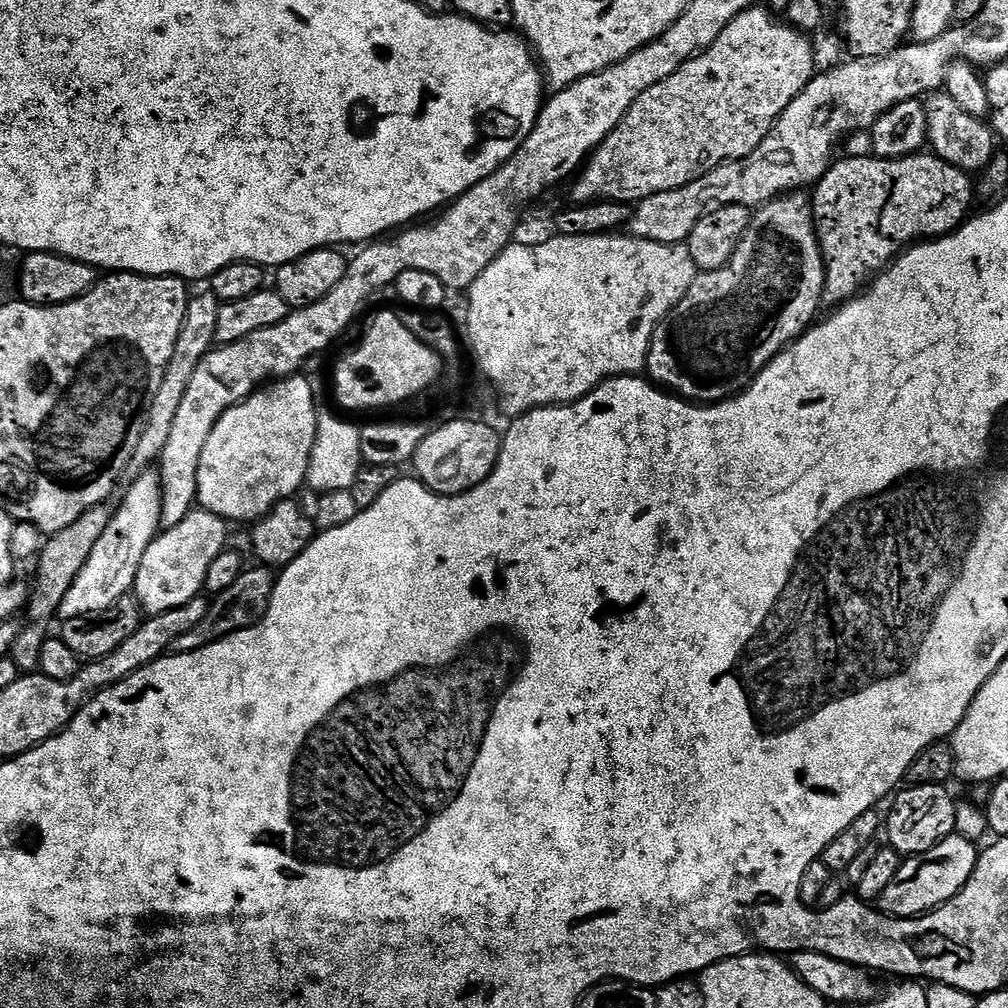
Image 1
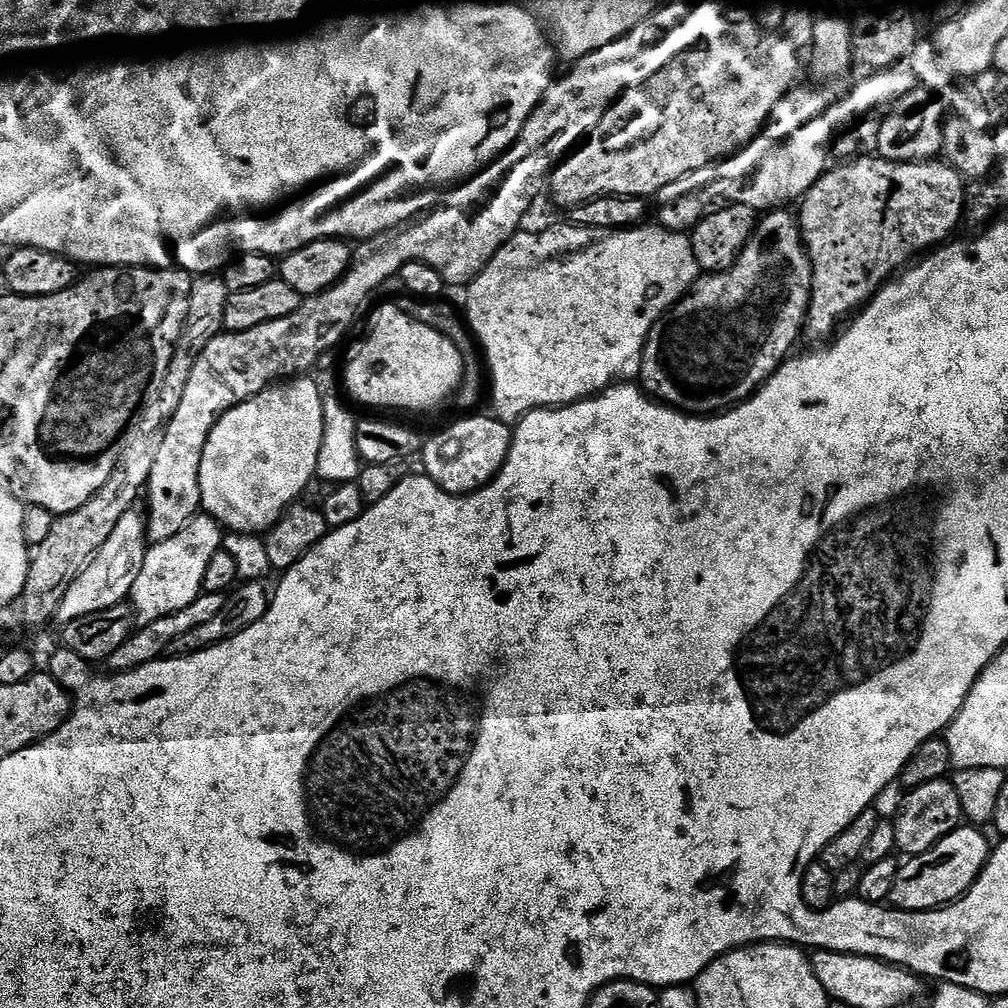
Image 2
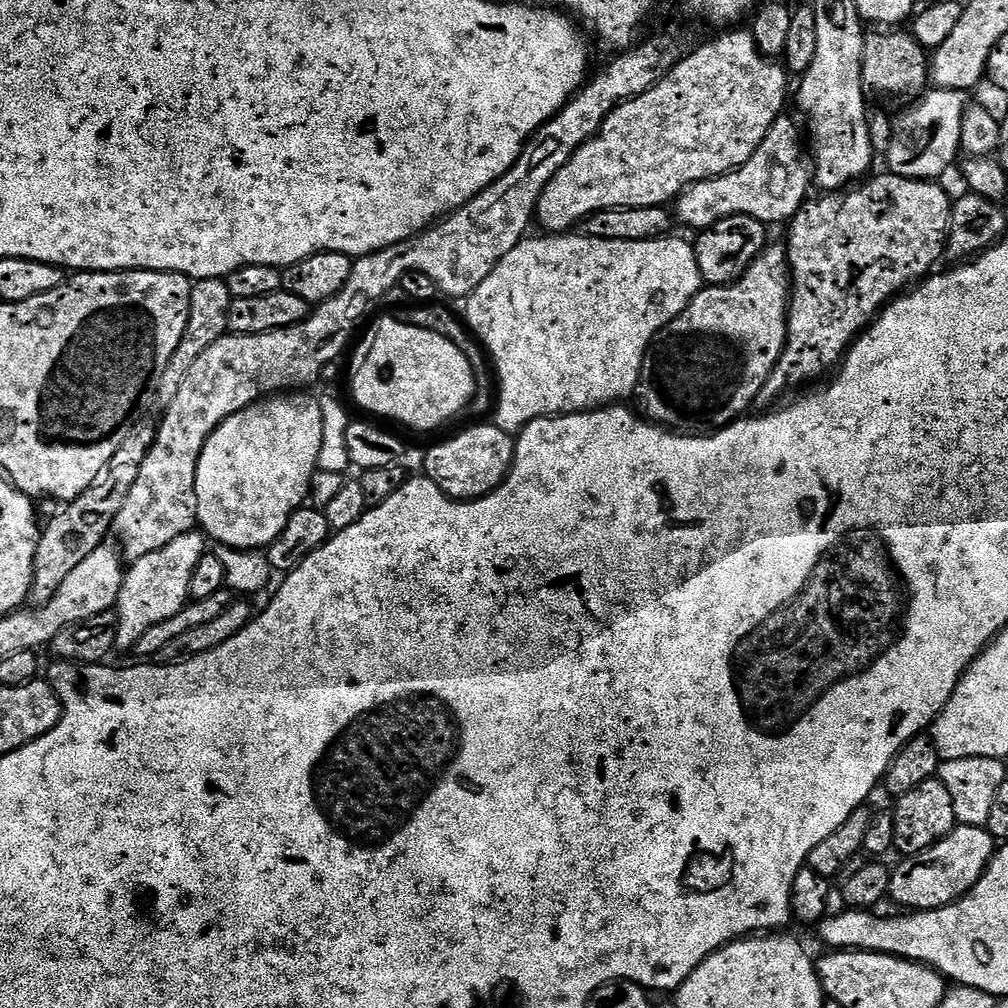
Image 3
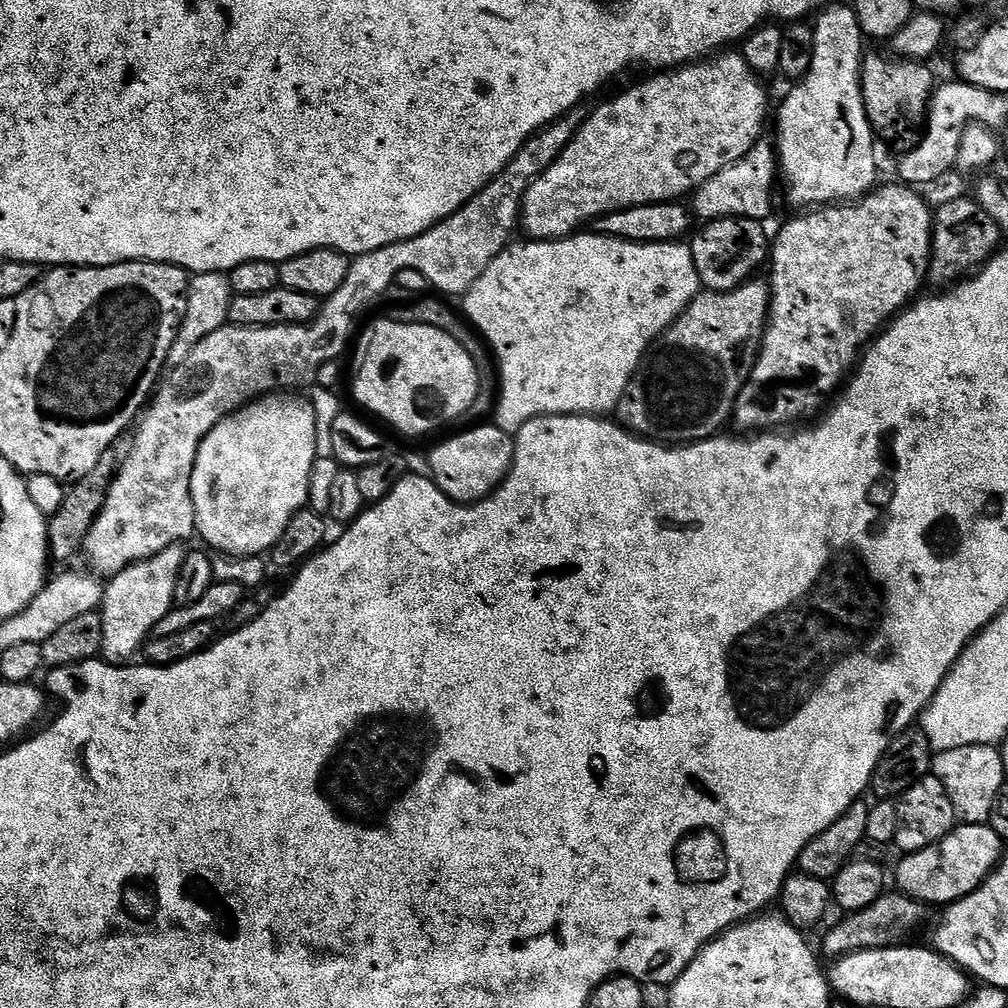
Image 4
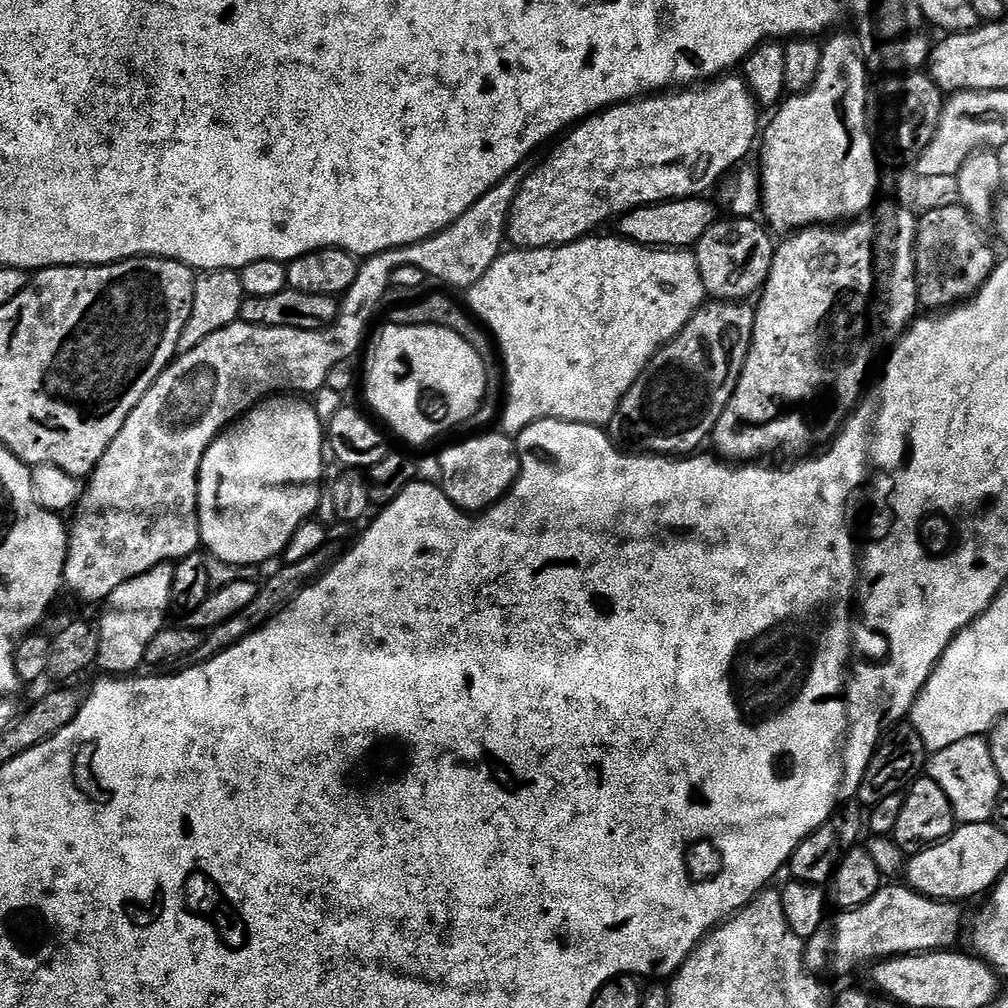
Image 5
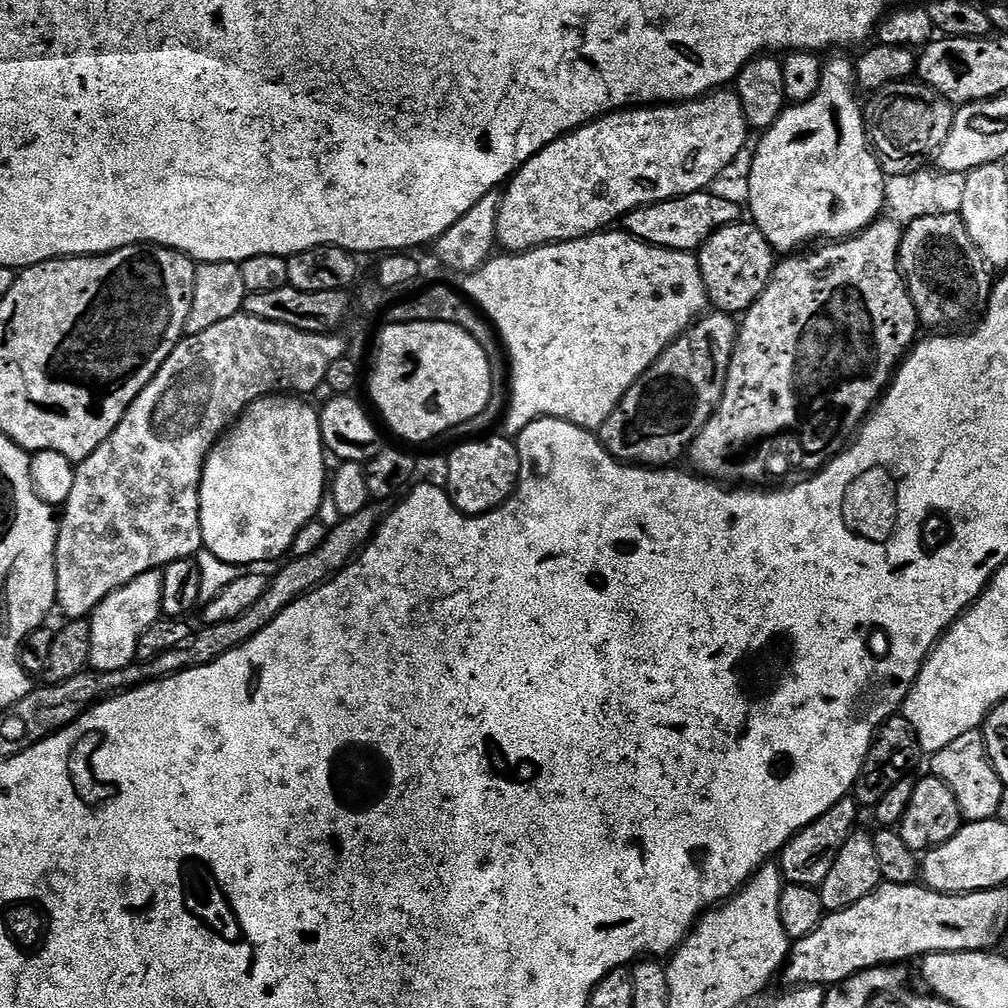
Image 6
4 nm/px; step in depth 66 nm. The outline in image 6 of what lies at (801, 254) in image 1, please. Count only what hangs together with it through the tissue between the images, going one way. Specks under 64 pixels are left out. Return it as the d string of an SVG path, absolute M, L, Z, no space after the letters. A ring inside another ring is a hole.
M712 310L677 336L646 374L626 390L614 414L598 430L604 449L625 464L650 468L675 465L676 459L691 448L706 422L710 422L718 402L722 402L737 331L737 321L729 313Z

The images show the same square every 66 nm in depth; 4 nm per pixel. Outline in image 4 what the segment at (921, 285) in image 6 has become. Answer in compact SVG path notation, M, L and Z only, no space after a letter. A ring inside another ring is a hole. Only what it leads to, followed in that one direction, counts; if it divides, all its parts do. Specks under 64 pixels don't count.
M965 195L954 202L946 202L946 206L935 209L934 212L932 255L928 261L927 283L955 285L961 278L987 264L996 255L1001 247L1000 239L1002 233L999 226L994 222L994 218L990 218L990 214L986 214L986 210L982 210L976 199Z

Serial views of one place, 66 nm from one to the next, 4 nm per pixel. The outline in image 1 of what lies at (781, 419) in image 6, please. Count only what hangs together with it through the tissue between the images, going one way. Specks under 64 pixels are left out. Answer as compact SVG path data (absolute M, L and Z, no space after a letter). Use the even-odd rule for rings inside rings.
M871 154L837 159L814 186L810 199L824 259L825 305L839 306L859 296L909 246L946 236L964 223L969 215L968 207L974 201L973 177L935 155L924 155L903 156L900 160L882 160Z

